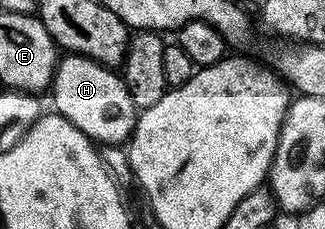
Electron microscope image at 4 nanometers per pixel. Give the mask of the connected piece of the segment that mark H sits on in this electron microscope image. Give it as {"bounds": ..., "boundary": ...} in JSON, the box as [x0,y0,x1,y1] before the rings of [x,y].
{"bounds":[50,54,138,145],"boundary":[[[65,54],[56,64],[50,96],[55,114],[66,117],[83,135],[97,144],[124,145],[136,128],[138,108],[126,89],[123,78],[115,70],[103,67],[83,55]]]}

